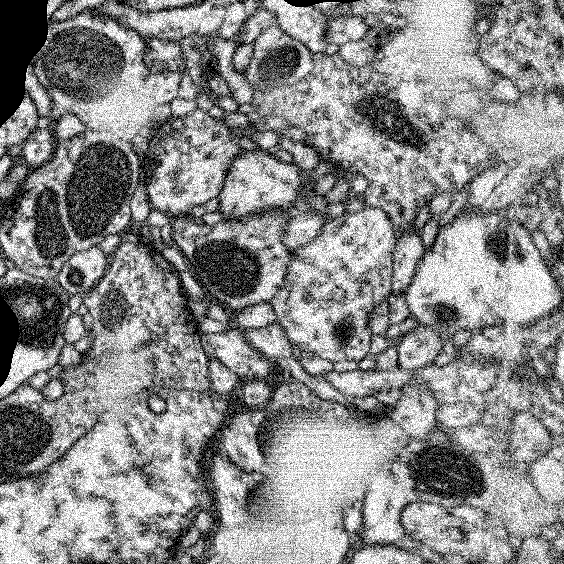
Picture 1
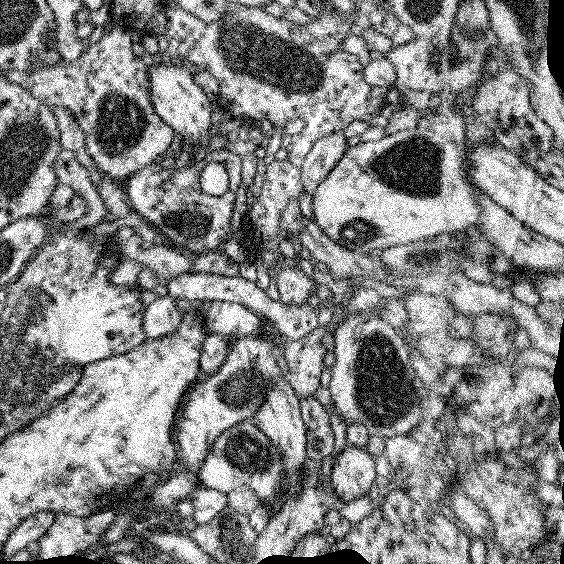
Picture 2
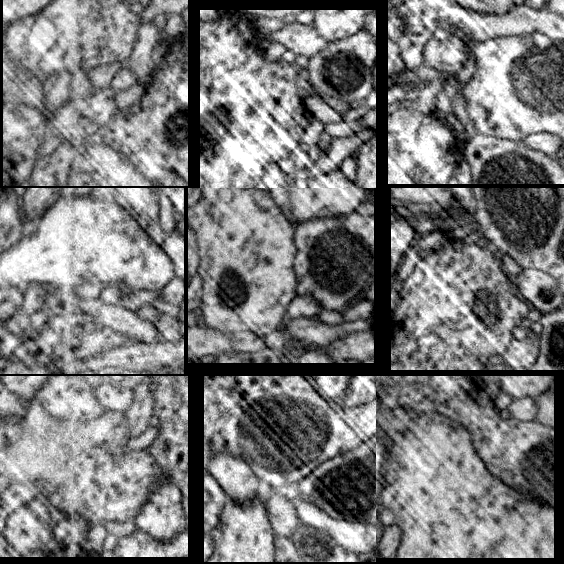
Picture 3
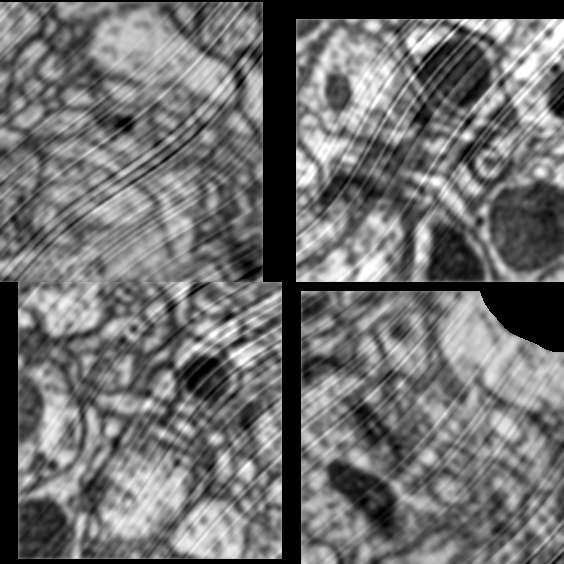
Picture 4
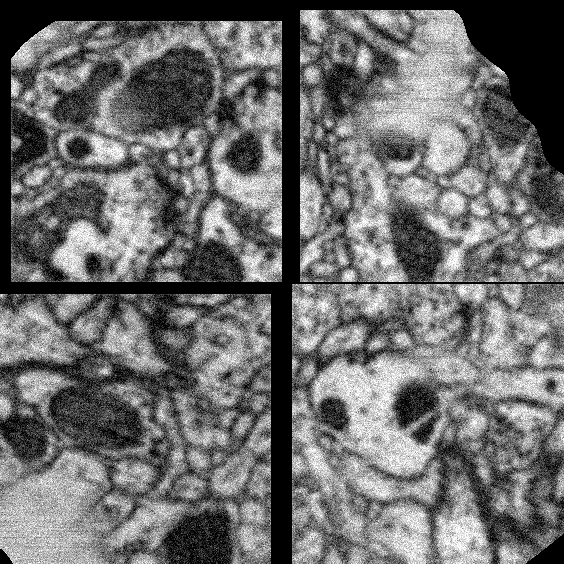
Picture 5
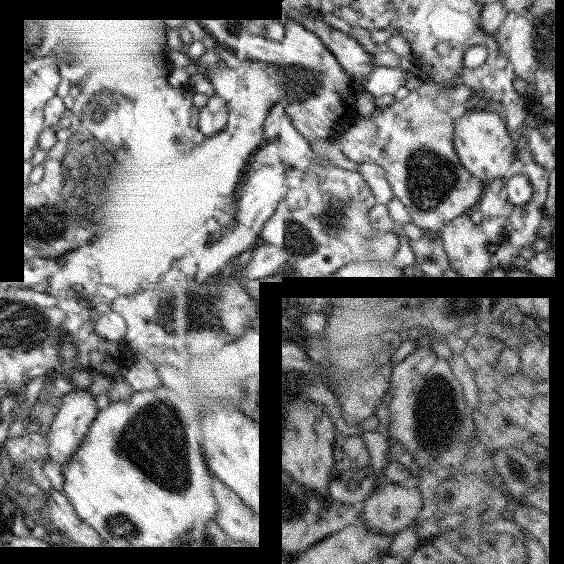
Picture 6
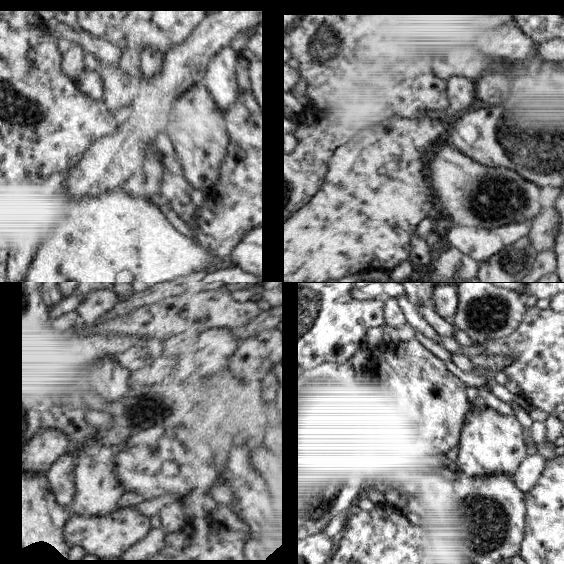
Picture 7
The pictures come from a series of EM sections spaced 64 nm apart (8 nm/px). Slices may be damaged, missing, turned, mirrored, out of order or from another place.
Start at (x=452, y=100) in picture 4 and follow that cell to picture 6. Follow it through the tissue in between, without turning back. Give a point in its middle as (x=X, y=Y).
(x=478, y=257)

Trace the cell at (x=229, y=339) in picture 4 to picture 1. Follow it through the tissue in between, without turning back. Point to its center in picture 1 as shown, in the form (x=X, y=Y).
(x=305, y=23)

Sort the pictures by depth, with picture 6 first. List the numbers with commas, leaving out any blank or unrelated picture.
6, 2, 5, 1, 7, 3, 4

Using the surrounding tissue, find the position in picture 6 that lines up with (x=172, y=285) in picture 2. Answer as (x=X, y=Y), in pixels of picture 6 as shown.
(x=222, y=87)

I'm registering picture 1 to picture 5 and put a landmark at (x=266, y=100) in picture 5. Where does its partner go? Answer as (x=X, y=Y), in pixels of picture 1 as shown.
(x=167, y=128)

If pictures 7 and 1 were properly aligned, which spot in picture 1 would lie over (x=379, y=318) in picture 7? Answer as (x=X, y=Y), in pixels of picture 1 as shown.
(x=171, y=96)

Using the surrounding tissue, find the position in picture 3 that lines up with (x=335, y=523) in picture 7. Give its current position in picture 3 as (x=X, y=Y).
(x=505, y=256)

